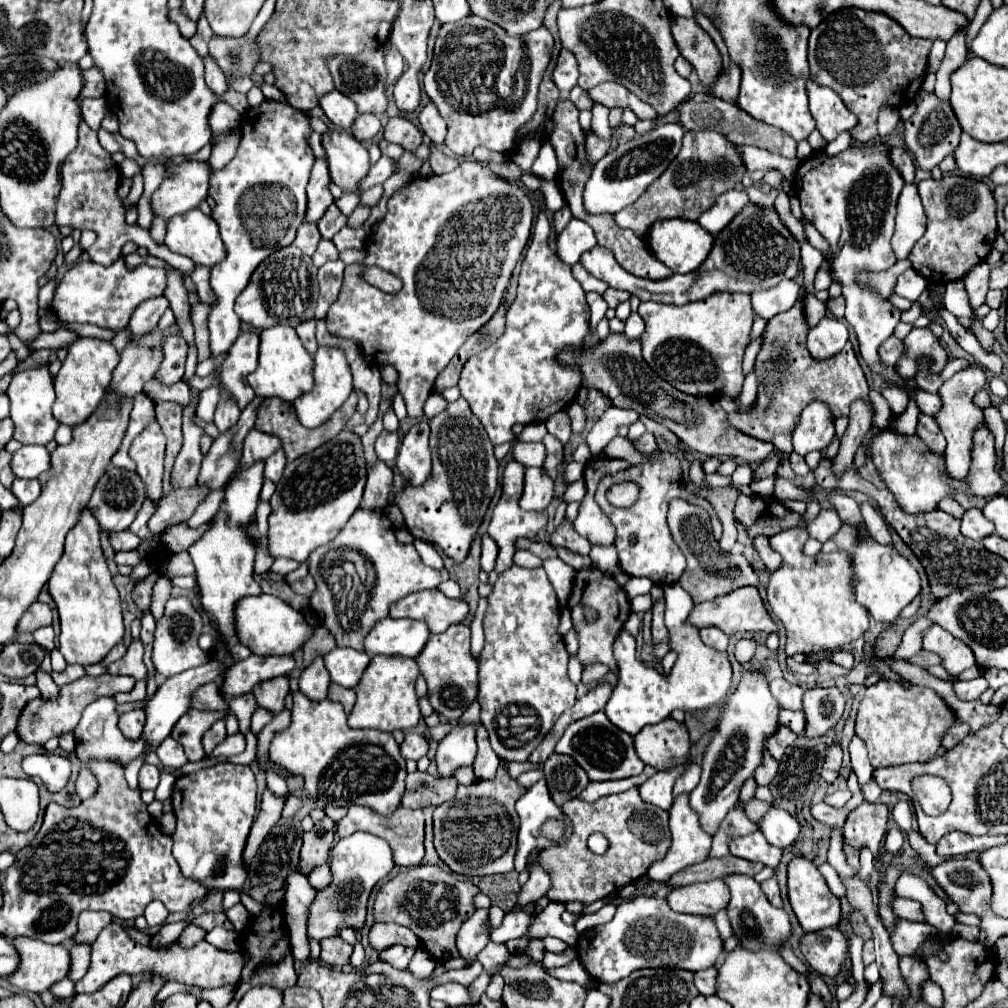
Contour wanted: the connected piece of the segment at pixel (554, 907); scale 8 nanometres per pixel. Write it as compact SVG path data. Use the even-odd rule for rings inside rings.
M551 902L541 914L535 916L535 922L531 926L529 938L543 938L543 936L555 936L559 940L563 940L565 944L575 944L579 934L575 930L575 926L567 926L561 920L561 912L563 912L565 904L557 904Z

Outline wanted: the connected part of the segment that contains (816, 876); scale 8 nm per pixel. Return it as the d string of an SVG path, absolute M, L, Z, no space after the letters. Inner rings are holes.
M793 858L789 864L789 872L787 872L789 880L789 900L793 906L793 912L799 918L799 924L803 926L805 932L817 932L823 928L831 928L837 926L841 920L841 904L839 898L831 894L831 890L827 888L825 878L821 876L821 872L817 870L815 864L811 864L805 858Z

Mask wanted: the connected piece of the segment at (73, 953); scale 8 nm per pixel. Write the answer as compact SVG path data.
M77 944L77 946L69 946L69 956L71 956L71 970L69 970L69 978L73 982L81 980L89 968L89 958L91 958L91 948L87 944Z

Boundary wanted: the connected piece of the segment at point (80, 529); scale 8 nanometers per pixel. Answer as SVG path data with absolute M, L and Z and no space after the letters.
M85 508L77 526L67 534L65 552L49 580L49 594L57 604L61 620L59 650L67 664L99 664L113 646L123 642L123 618L119 592L107 570L101 544L99 524Z

